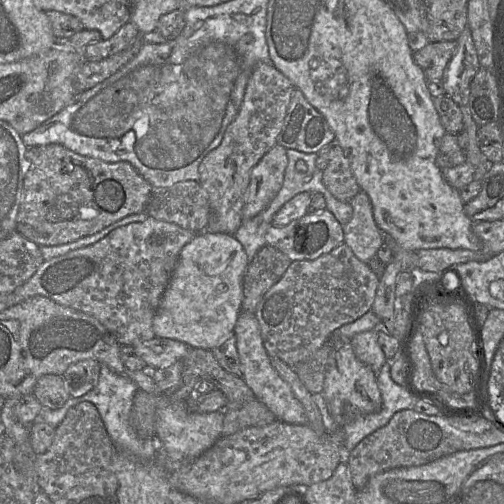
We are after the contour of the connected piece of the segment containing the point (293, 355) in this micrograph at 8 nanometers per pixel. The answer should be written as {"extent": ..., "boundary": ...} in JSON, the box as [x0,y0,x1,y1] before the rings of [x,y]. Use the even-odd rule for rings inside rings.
{"extent":[255,243,379,367],"boundary":[[[345,243],[313,261],[291,262],[281,279],[265,293],[255,311],[269,357],[278,358],[290,367],[310,358],[333,337],[336,329],[354,322],[372,308],[379,282],[369,265],[360,261]]]}

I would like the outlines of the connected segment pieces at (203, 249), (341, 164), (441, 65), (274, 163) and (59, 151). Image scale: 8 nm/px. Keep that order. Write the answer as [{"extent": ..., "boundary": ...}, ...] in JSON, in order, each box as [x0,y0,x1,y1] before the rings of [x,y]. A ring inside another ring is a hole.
[{"extent":[153,233,247,350],"boundary":[[[196,233],[181,249],[153,317],[155,336],[178,340],[192,348],[213,350],[221,346],[234,335],[247,266],[246,252],[234,235]]]},{"extent":[322,143,361,202],"boundary":[[[336,143],[331,144],[330,160],[322,172],[322,180],[328,191],[342,202],[350,202],[361,190],[351,170],[350,160]]]},{"extent":[413,41,456,82],"boundary":[[[456,41],[430,42],[421,50],[413,52],[414,62],[423,70],[428,82],[442,80],[456,47]]]},{"extent":[242,144,288,220],"boundary":[[[276,144],[252,168],[242,208],[242,220],[251,219],[266,209],[279,192],[288,164],[286,150]]]},{"extent":[16,144,153,246],"boundary":[[[60,144],[28,147],[23,197],[16,231],[38,246],[57,246],[93,235],[130,215],[146,212],[153,187],[128,162],[109,163],[75,153]]]}]

